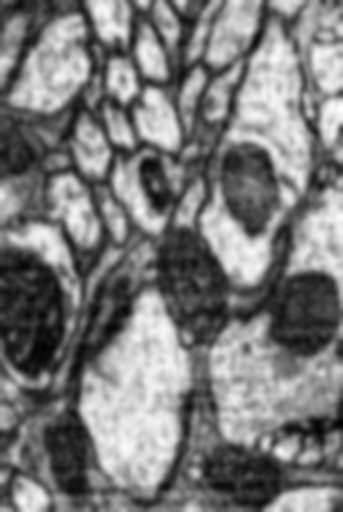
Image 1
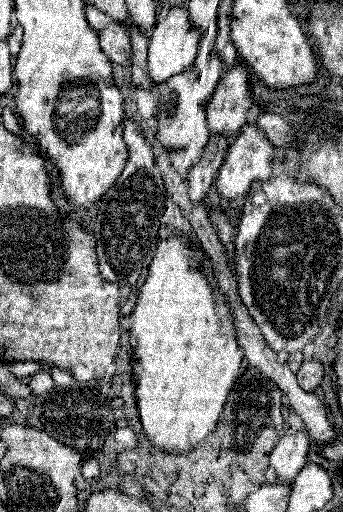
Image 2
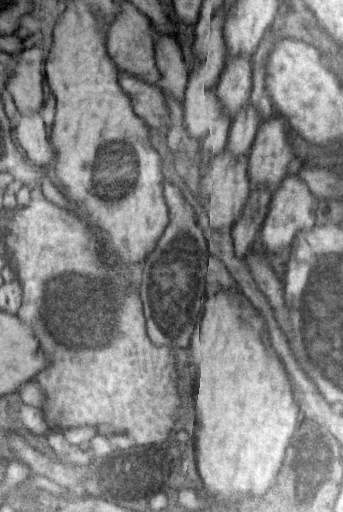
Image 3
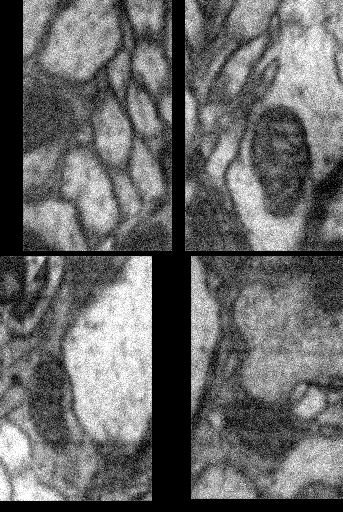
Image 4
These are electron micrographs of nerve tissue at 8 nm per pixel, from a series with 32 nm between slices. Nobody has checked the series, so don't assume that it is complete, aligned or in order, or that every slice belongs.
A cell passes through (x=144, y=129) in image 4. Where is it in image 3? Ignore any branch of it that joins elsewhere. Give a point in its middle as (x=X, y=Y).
(x=244, y=124)

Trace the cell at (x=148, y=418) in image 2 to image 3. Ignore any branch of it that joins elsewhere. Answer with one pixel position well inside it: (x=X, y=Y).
(x=243, y=409)

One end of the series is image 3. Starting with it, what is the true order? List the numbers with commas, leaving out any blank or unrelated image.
3, 2, 1, 4

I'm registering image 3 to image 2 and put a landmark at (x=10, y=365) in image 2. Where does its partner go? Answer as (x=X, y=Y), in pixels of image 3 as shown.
(x=65, y=433)

